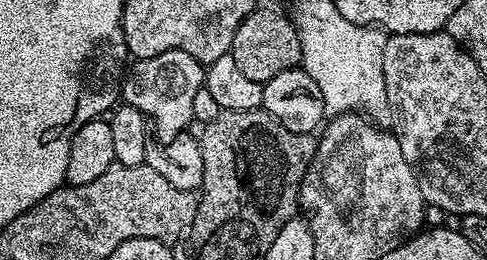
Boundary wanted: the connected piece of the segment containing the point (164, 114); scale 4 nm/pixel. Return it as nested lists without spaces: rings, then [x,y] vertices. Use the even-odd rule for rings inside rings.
[[[168,50],[167,52],[159,52],[159,56],[138,58],[128,67],[127,73],[124,75],[120,97],[123,99],[124,105],[139,108],[139,112],[143,112],[151,123],[156,137],[158,134],[161,137],[158,139],[162,143],[167,143],[186,133],[190,129],[189,125],[194,125],[195,92],[199,92],[204,87],[205,72],[206,67],[203,63],[195,60],[195,56],[191,56],[191,52],[183,52],[182,50]]]

